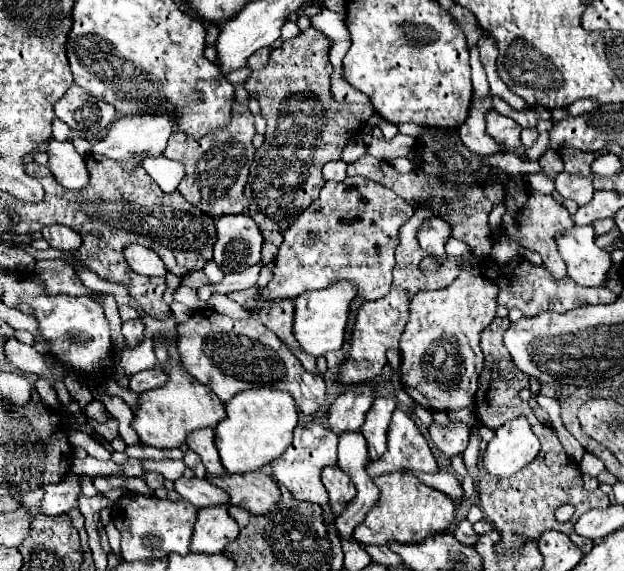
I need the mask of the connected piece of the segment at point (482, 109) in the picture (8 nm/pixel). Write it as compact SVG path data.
M486 98L484 102L472 100L470 114L468 114L466 122L458 128L462 144L472 152L478 152L478 154L496 154L498 152L498 144L494 144L494 140L490 140L490 136L486 136L484 114L490 108L492 108L490 98Z

